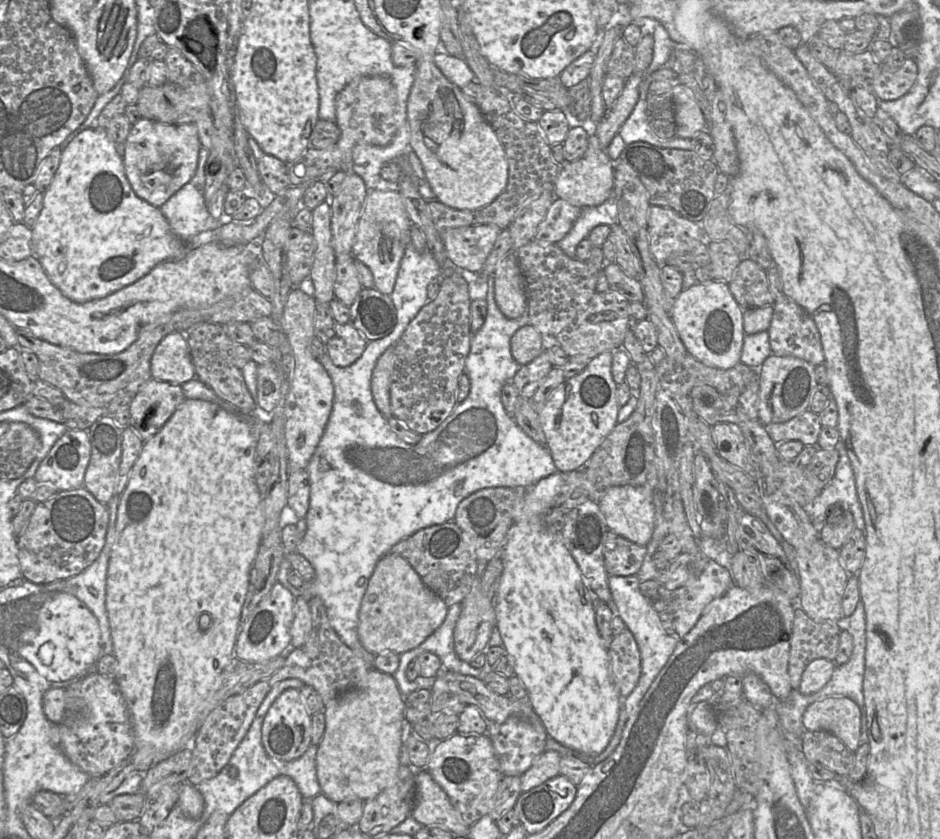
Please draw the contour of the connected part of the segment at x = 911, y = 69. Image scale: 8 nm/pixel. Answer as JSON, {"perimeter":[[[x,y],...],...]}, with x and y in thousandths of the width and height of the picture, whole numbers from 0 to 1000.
{"perimeter":[[[964,68],[954,82],[945,82],[938,77],[935,88],[926,97],[935,119],[954,119],[967,110],[974,97],[976,88],[974,72]]]}

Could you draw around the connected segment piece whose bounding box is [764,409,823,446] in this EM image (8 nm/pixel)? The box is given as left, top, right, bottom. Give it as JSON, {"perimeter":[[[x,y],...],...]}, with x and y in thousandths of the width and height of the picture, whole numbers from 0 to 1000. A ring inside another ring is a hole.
{"perimeter":[[[860,487],[834,504],[813,507],[819,522],[828,530],[839,524],[848,524],[855,532],[867,532],[874,505],[871,495]]]}

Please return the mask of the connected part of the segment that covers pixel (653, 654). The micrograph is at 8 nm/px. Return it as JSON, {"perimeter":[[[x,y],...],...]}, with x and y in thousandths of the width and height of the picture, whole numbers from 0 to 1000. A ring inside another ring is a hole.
{"perimeter":[[[678,685],[647,687],[647,697],[651,709],[651,721],[654,732],[661,735],[666,747],[673,756],[680,771],[682,784],[682,802],[679,814],[674,822],[662,836],[655,869],[648,887],[638,899],[621,900],[599,889],[583,877],[580,888],[581,894],[591,895],[597,901],[617,901],[617,905],[627,909],[629,913],[634,912],[635,909],[647,903],[659,887],[664,865],[668,856],[673,850],[680,837],[683,834],[694,813],[710,790],[720,768],[723,765],[724,760],[711,757],[706,752],[701,737],[701,731],[695,725],[694,718],[683,709],[680,702],[680,696],[681,692]]]}

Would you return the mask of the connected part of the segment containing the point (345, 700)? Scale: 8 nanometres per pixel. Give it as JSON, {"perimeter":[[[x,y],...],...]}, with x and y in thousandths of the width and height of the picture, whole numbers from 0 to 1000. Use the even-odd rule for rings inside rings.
{"perimeter":[[[395,797],[377,820],[345,844],[346,872],[336,899],[337,930],[350,954],[361,958],[393,954],[422,932],[431,864],[431,838],[417,805]]]}

